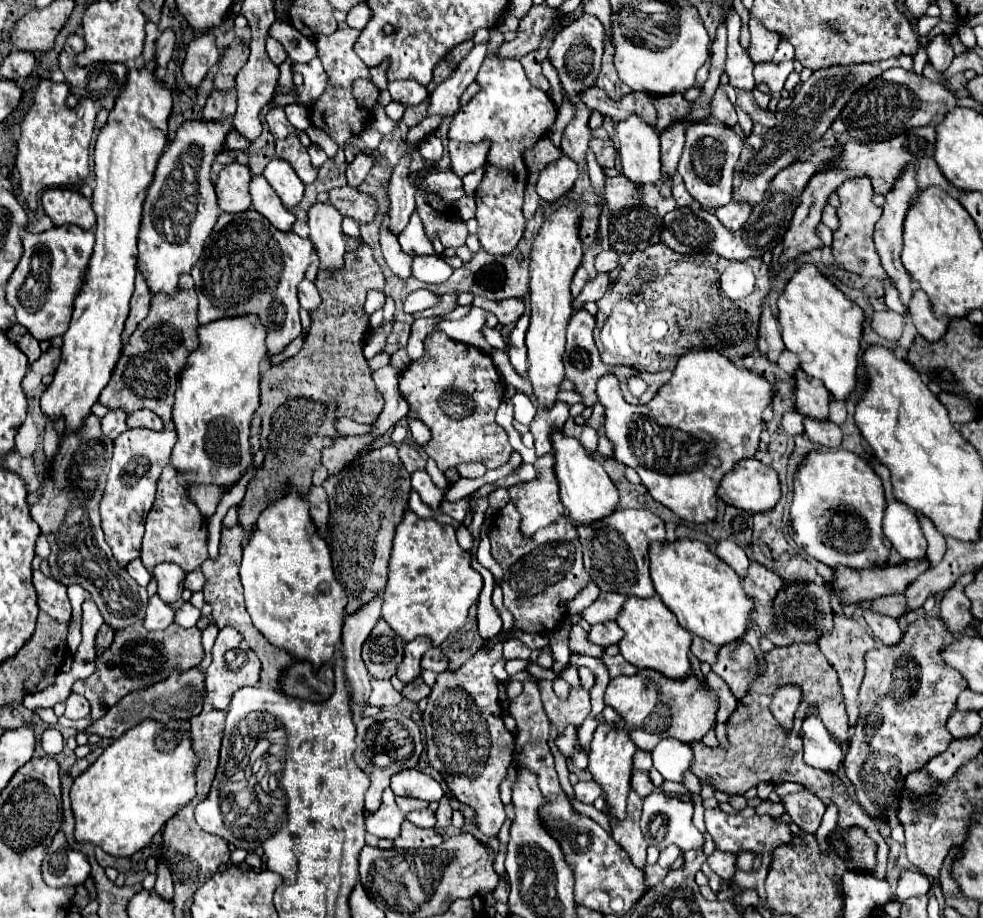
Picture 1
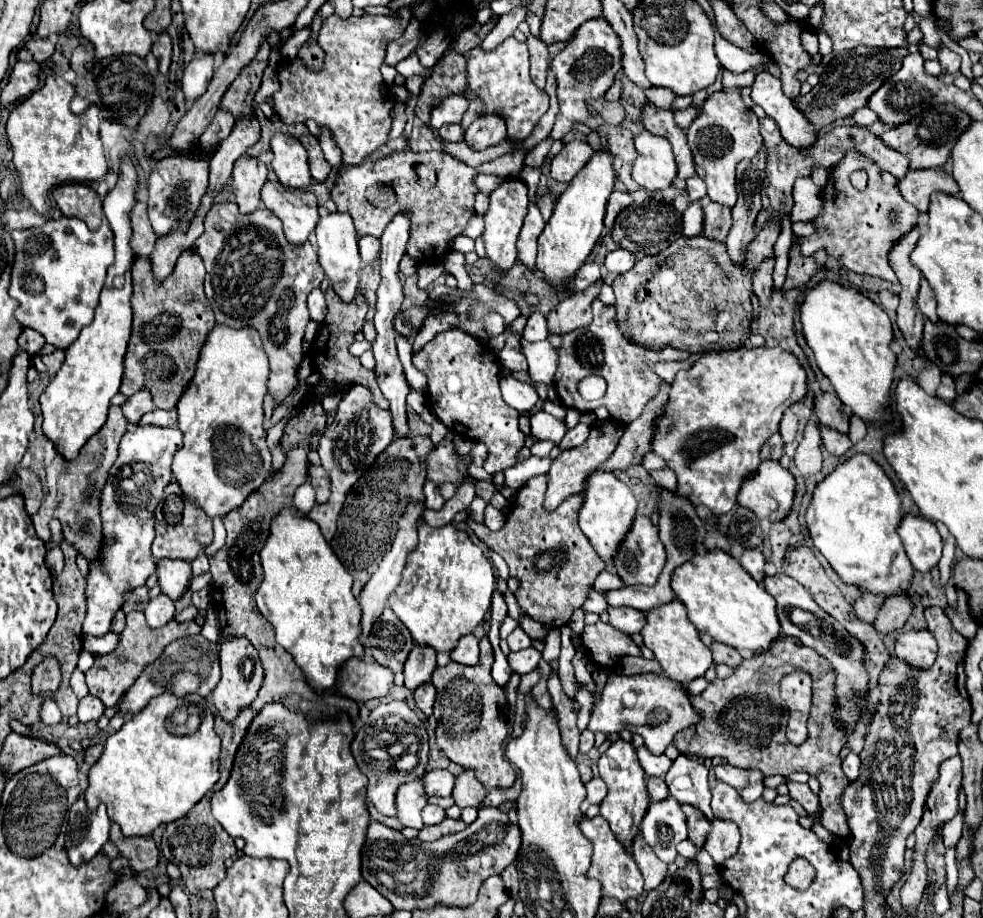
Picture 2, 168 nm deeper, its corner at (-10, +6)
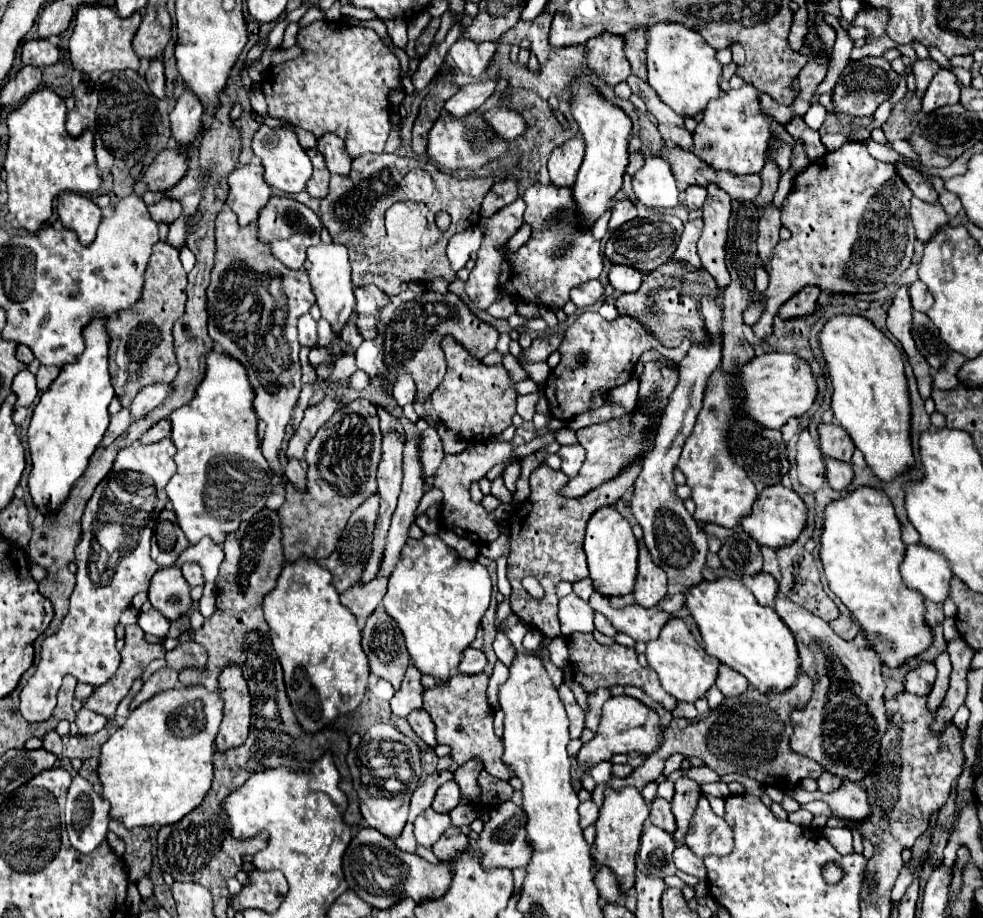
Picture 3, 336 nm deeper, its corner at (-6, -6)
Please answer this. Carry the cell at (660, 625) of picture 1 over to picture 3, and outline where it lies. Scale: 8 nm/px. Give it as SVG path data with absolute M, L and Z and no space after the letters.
M670 618L664 624L660 636L646 644L646 658L648 666L658 672L662 688L676 700L684 702L696 702L698 698L702 698L708 692L708 688L716 682L716 672L720 666L720 660L704 652L704 648L694 640L688 626L680 618Z

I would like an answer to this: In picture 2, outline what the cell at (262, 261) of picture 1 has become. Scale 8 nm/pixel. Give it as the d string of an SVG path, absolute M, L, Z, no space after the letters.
M236 202L214 204L206 214L204 226L206 230L200 236L200 240L196 240L194 250L202 256L206 266L204 288L206 298L216 314L216 324L224 324L230 328L254 328L260 332L262 348L270 362L268 396L274 400L276 406L282 406L284 398L296 390L298 364L304 358L302 340L304 328L310 322L306 298L324 280L324 270L318 264L316 250L310 246L310 242L304 246L294 246L288 240L284 240L282 224L268 208L258 208L256 212L244 216L238 212Z

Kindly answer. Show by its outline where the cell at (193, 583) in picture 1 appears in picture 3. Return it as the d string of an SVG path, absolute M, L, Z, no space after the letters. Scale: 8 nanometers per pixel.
M192 562L182 564L182 574L184 574L186 582L188 582L192 588L194 588L194 586L202 586L202 584L204 584L202 570L198 568L198 564L192 564Z

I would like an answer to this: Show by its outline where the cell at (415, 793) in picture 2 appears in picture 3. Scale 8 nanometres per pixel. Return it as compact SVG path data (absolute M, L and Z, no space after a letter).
M436 772L436 774L428 776L428 778L416 788L416 792L412 794L412 800L410 800L410 816L408 816L408 822L410 822L410 824L414 824L414 820L432 804L436 790L438 790L444 782L448 782L448 780L452 780L452 774L450 774L450 772Z

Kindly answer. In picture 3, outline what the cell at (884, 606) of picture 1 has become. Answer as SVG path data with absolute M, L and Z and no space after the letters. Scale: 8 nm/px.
M838 616L834 622L830 622L830 626L832 626L834 632L840 634L844 640L852 640L852 638L856 638L856 634L860 632L858 622L852 620L850 616Z

